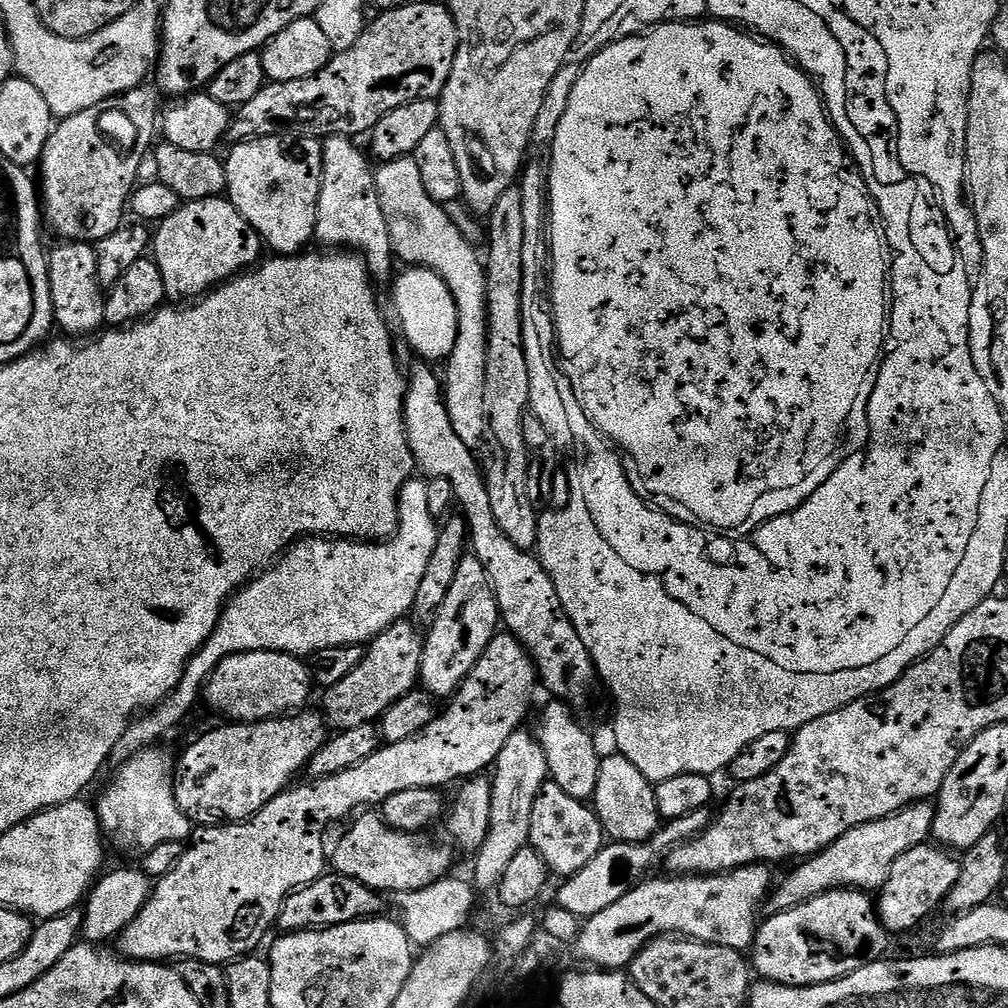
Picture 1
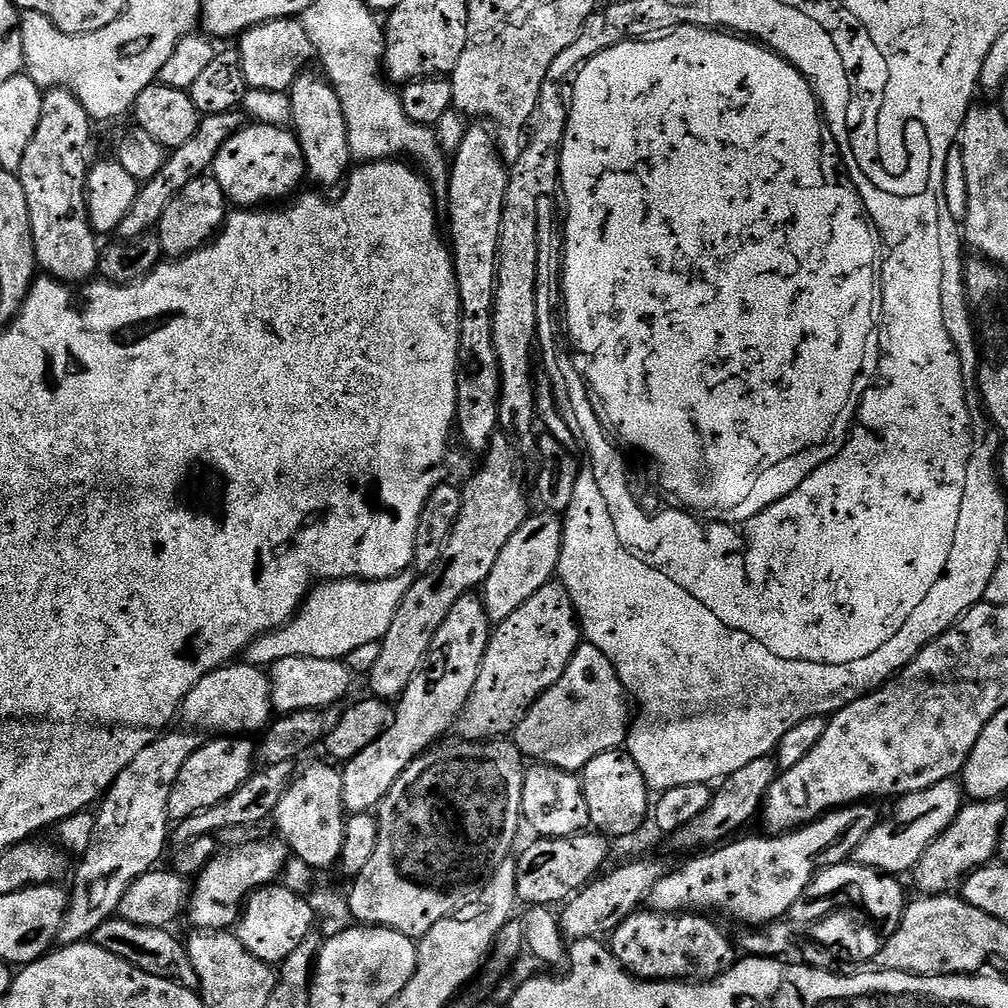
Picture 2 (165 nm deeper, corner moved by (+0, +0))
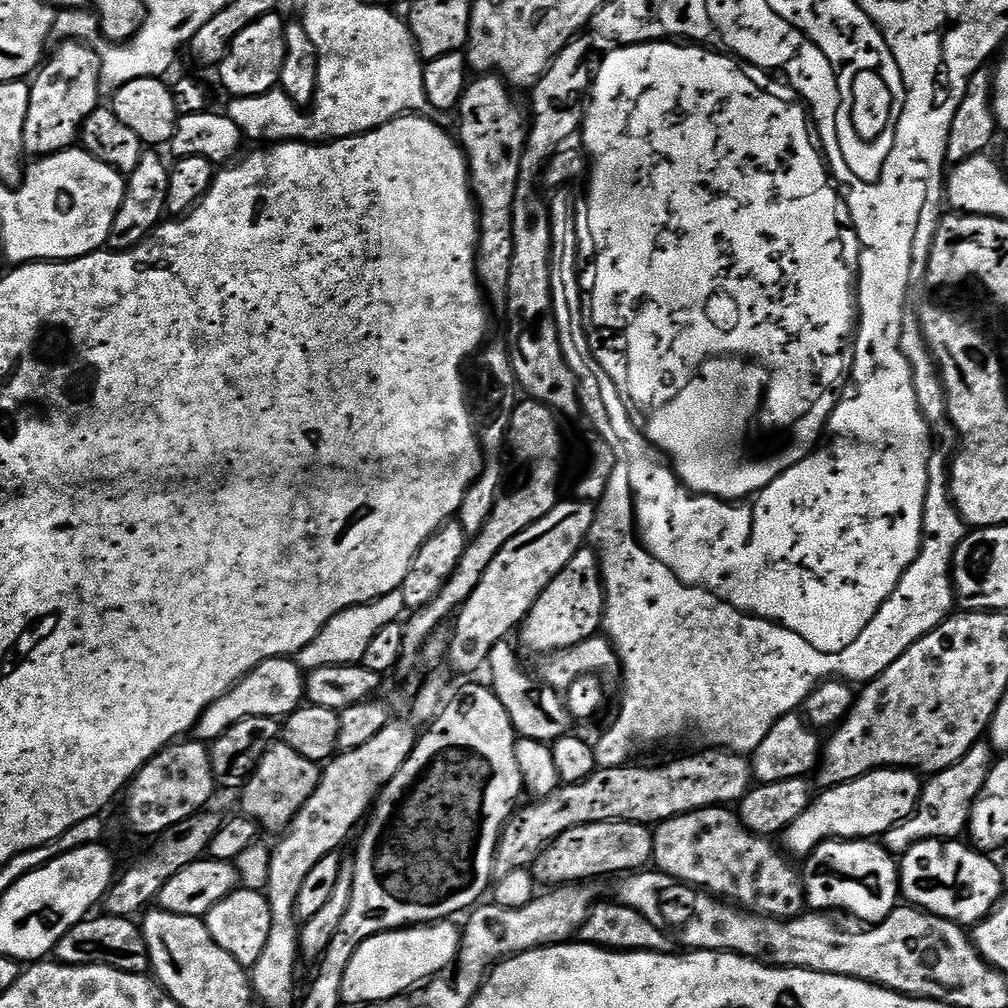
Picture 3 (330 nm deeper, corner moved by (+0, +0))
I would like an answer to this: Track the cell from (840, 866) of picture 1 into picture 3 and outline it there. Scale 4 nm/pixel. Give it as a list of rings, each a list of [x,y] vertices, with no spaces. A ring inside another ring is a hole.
[[[991,743],[975,744],[958,763],[946,770],[935,773],[932,780],[923,785],[920,794],[920,804],[916,813],[897,828],[889,830],[886,837],[886,847],[893,854],[903,854],[915,844],[923,840],[955,841],[965,835],[968,819],[976,800],[980,797],[982,786],[986,786],[986,778],[994,763],[994,749]]]

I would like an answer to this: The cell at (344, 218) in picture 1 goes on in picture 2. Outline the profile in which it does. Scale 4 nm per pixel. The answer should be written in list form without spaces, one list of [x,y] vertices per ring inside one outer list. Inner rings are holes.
[[[312,70],[305,71],[290,89],[292,97],[291,127],[304,151],[304,162],[309,177],[325,180],[328,184],[336,184],[349,175],[348,163],[354,157],[348,145],[348,127],[344,117],[344,107],[338,98],[335,88],[328,83],[323,75],[315,76]],[[296,127],[296,128],[295,128]]]

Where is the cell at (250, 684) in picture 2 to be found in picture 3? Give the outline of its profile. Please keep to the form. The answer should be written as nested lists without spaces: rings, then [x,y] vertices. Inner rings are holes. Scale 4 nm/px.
[[[279,656],[262,662],[250,675],[240,680],[218,702],[211,704],[200,716],[193,728],[193,737],[199,743],[226,734],[232,726],[238,726],[246,718],[270,718],[279,721],[291,712],[297,712],[306,700],[306,672],[296,665],[295,659]]]

